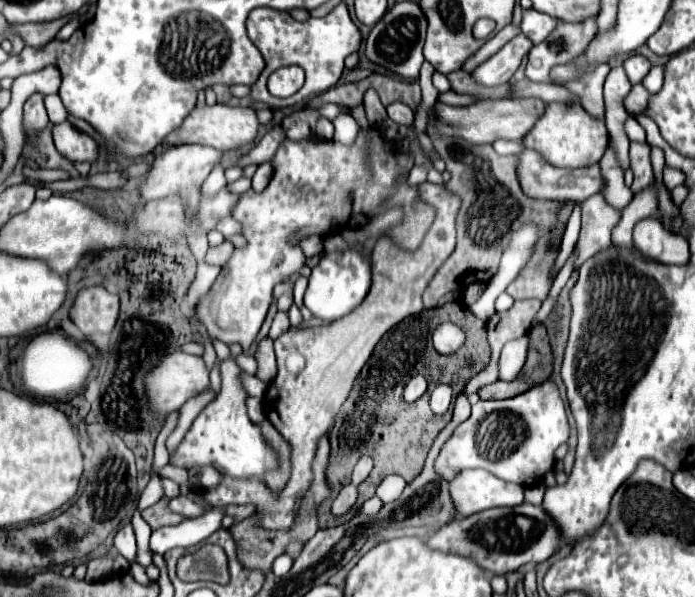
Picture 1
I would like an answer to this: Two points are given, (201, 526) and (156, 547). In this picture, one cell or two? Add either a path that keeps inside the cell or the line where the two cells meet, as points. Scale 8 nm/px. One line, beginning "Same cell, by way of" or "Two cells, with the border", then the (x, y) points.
Same cell, by way of (179, 536)

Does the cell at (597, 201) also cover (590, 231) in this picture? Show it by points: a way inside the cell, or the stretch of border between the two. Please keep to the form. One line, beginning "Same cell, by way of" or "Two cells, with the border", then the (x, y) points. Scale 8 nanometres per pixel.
Same cell, by way of (598, 216)

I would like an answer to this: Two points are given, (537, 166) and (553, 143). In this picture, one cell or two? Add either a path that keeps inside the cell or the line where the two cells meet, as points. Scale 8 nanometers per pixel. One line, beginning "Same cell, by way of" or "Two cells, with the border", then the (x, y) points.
Two cells, with the border (526, 148), (535, 149), (535, 151), (542, 153), (542, 156), (551, 165), (554, 165), (558, 168), (583, 168), (594, 164), (599, 164)

